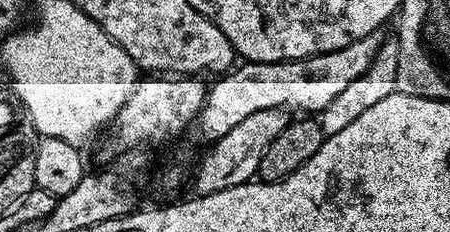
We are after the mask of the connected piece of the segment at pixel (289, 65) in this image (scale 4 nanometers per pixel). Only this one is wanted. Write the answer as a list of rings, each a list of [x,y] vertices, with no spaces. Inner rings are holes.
[[[377,31],[338,51],[319,53],[297,61],[244,61],[237,64],[231,71],[213,80],[216,82],[207,90],[194,129],[200,132],[204,143],[211,143],[222,139],[226,131],[238,127],[242,119],[258,111],[301,109],[299,112],[304,115],[319,114],[326,103],[332,102],[353,79],[365,73],[385,40],[385,34]]]

